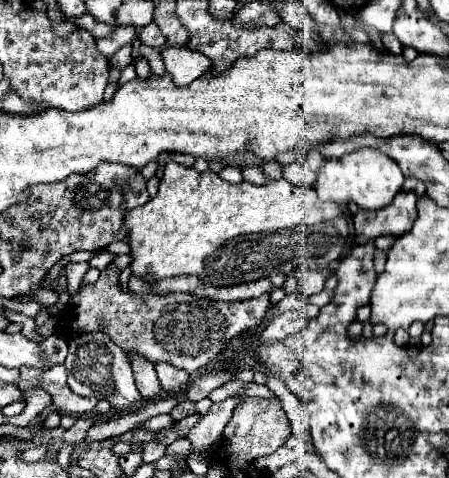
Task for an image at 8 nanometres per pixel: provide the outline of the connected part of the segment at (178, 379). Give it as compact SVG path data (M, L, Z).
M156 363L156 373L158 379L162 383L162 387L172 395L172 393L180 393L182 389L186 389L190 385L190 375L182 369L176 369L168 363Z

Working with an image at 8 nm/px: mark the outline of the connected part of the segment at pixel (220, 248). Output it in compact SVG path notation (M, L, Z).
M168 161L166 167L164 167L164 175L162 175L162 181L160 181L160 187L158 187L158 193L142 207L136 207L132 211L128 211L126 219L124 219L124 229L128 231L128 243L130 243L130 257L132 257L132 263L130 263L130 269L132 269L132 275L134 277L154 277L154 281L160 281L160 279L166 279L166 277L176 277L176 275L196 275L198 279L202 279L204 283L210 283L210 285L216 285L216 287L228 287L228 285L238 285L238 283L248 283L248 281L256 281L256 279L262 279L262 277L268 277L272 273L288 273L292 271L294 267L300 265L302 259L306 257L314 257L314 255L326 255L328 253L328 261L336 259L342 249L344 249L344 243L348 239L348 223L346 223L346 217L344 217L344 211L334 205L334 203L324 203L318 199L316 195L316 189L312 185L304 185L304 187L298 187L298 185L292 185L290 181L286 179L280 179L280 181L270 181L268 185L252 185L248 181L242 181L238 185L232 185L224 179L220 179L214 171L206 171L206 173L198 173L194 167L184 167L184 165L178 165L174 161Z

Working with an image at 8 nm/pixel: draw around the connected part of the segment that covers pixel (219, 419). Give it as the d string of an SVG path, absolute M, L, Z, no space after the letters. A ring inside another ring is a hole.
M232 397L220 403L214 403L210 413L200 419L200 423L190 431L190 453L204 453L208 447L216 447L222 441L222 431L232 417L232 409L240 399Z

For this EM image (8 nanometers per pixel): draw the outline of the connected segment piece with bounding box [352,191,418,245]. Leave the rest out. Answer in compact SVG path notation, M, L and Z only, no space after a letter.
M400 191L396 199L378 211L354 209L354 245L364 245L380 235L402 235L416 221L416 195Z

